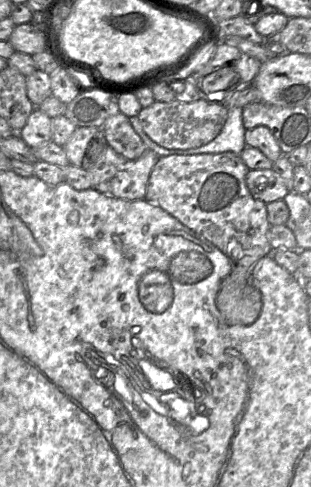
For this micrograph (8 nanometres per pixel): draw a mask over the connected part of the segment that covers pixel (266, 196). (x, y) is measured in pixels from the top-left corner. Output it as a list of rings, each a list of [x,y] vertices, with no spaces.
[[[273,169],[249,170],[246,184],[252,196],[266,204],[283,200],[290,192]]]

